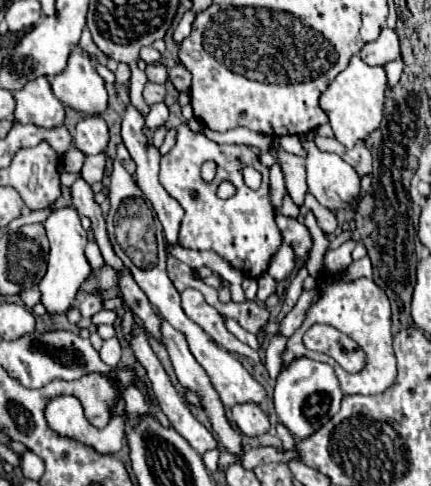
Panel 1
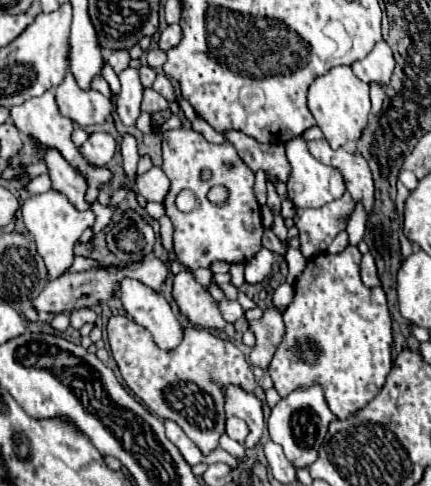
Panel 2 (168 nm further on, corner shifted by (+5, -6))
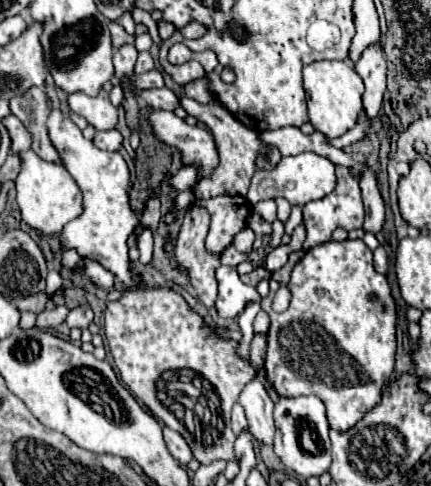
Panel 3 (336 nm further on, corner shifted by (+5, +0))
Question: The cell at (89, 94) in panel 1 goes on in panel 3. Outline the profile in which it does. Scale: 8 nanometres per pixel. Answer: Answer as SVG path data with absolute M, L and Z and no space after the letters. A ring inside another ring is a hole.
M102 89L96 97L90 97L86 93L70 93L68 95L68 107L72 113L78 113L82 117L88 119L88 123L92 127L96 127L98 131L106 131L106 129L114 129L116 121L118 121L118 111L116 107L110 103L108 93Z

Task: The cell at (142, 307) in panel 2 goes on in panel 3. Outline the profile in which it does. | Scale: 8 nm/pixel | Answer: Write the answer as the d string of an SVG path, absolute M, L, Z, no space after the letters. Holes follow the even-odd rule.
M50 107L50 117L46 121L46 127L50 133L52 145L56 147L56 151L60 153L60 157L64 161L64 167L68 169L68 173L72 175L72 179L76 181L76 185L80 187L80 191L84 195L84 213L78 219L70 221L60 235L64 249L74 247L80 253L80 257L84 257L84 255L94 257L130 291L148 289L144 285L144 281L132 271L132 265L128 259L126 239L132 233L132 229L138 225L138 217L134 215L134 211L130 209L130 203L128 203L130 171L128 171L126 161L122 159L122 155L118 151L116 153L102 151L102 149L94 147L92 141L84 139L82 131L74 125L70 115L62 109Z

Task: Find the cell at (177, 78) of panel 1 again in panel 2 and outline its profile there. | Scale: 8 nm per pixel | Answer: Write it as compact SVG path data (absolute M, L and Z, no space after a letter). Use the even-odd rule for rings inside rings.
M158 75L156 81L154 81L154 85L152 85L152 89L158 91L164 99L174 101L174 87L172 87L172 83L170 83L170 79L166 75Z

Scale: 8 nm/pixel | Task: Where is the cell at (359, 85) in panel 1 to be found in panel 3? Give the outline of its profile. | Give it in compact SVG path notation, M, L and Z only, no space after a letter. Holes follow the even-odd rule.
M316 61L304 67L304 91L308 97L308 115L316 131L324 133L328 139L344 135L356 125L362 111L364 81L354 71L350 63L344 61Z

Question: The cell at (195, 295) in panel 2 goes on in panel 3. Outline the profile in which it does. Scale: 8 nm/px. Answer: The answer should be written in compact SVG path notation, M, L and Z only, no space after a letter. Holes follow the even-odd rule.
M188 207L184 221L182 221L180 235L176 239L174 253L176 253L176 261L186 271L186 277L196 291L196 297L206 305L206 309L212 309L216 303L216 297L218 297L218 283L214 279L214 271L216 271L216 267L220 267L220 257L210 257L210 253L206 253L206 249L204 249L204 237L206 237L208 223L210 223L210 217L208 217L206 209Z

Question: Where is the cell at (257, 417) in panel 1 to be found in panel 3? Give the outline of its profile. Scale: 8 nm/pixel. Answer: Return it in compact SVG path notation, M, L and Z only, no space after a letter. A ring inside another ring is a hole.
M234 407L234 409L232 409L232 429L234 429L234 433L238 435L244 427L246 427L244 409L242 409L242 407Z

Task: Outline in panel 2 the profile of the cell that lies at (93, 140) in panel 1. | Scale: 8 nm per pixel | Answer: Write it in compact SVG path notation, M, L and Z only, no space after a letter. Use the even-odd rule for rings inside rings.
M100 131L100 133L92 133L90 139L80 149L82 149L82 153L86 155L88 161L92 161L92 163L96 163L96 165L102 167L116 153L116 141L114 141L112 135Z

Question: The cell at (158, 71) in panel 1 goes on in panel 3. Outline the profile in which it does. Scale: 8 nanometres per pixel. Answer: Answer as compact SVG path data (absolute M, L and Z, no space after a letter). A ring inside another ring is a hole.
M142 51L142 53L138 55L136 67L134 67L136 75L140 75L140 73L146 73L146 71L152 71L152 69L154 69L154 61L152 61L150 53L148 53L148 51Z

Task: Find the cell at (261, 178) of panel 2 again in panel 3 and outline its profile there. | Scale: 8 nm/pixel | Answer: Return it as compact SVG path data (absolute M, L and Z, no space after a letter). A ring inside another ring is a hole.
M300 153L292 157L282 157L280 163L272 170L257 169L252 177L250 189L248 189L248 201L254 205L262 199L276 199L284 197L292 205L304 207L310 201L322 199L330 195L336 187L336 173L334 173L334 163L328 161L326 157L320 157L316 153Z

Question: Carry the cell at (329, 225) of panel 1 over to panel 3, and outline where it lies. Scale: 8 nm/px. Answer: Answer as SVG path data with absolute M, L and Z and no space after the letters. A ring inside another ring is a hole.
M336 167L336 177L338 177L338 185L336 189L326 195L324 199L318 199L318 201L310 201L302 207L302 213L304 213L304 221L302 225L306 227L306 241L304 241L304 251L320 245L320 243L326 243L330 241L332 237L332 231L338 229L338 227L344 227L344 229L356 229L356 227L362 227L364 223L364 207L362 207L362 199L360 199L360 187L358 187L358 177L350 175L346 167Z

